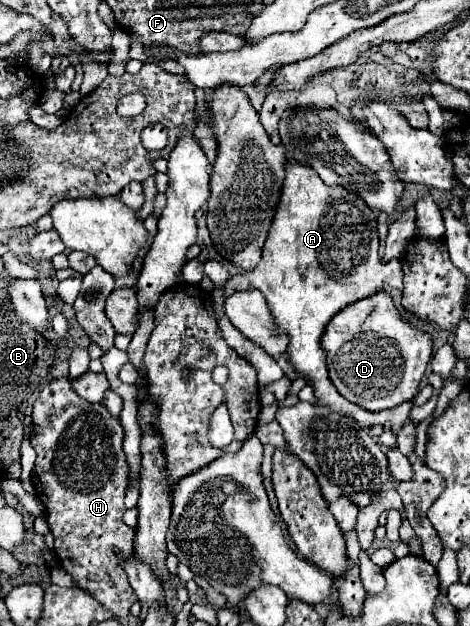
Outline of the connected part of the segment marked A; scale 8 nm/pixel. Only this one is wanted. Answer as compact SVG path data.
M288 162L282 194L264 242L260 266L228 278L222 286L222 296L227 298L234 292L252 288L260 290L268 300L278 328L286 330L290 336L288 356L292 368L310 380L318 404L324 404L364 426L384 424L390 420L392 430L398 430L398 426L408 420L412 402L404 402L394 410L382 412L366 412L350 404L338 394L338 390L334 390L326 370L326 356L320 348L320 336L340 308L362 300L384 286L402 290L402 268L396 266L396 262L380 262L374 212L358 194L344 186L326 186L320 176L314 174L312 166Z

